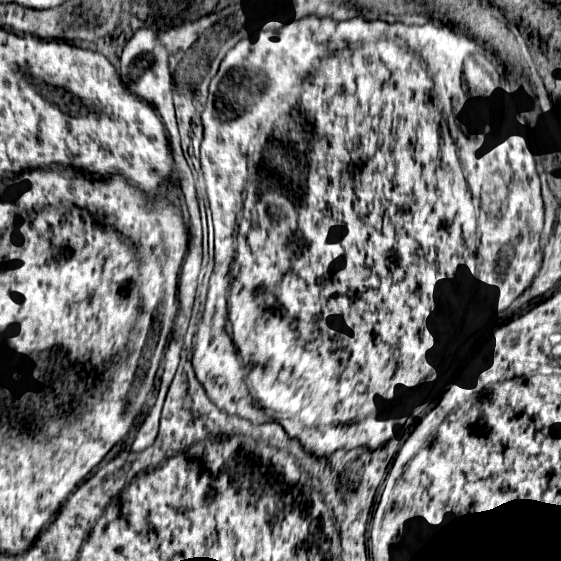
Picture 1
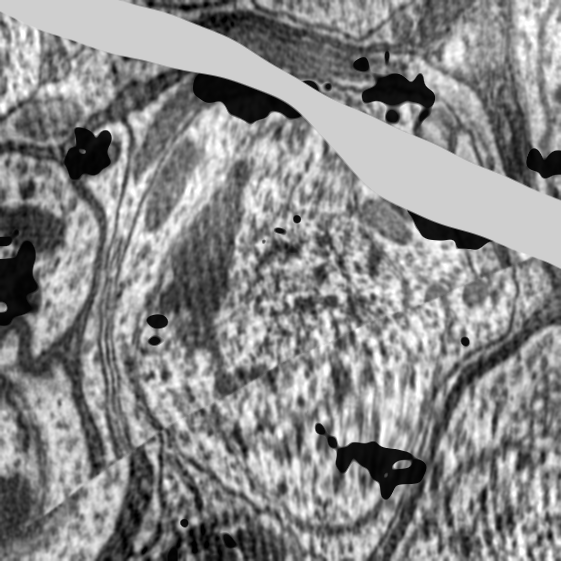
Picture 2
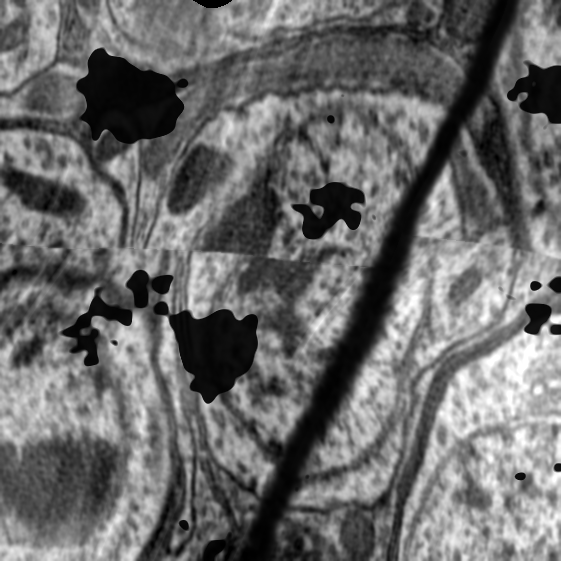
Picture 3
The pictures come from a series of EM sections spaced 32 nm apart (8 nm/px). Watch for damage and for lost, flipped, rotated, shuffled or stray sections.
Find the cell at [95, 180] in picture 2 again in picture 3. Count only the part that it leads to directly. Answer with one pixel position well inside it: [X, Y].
[116, 147]

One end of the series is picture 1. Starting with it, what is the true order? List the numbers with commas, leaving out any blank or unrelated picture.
1, 3, 2

